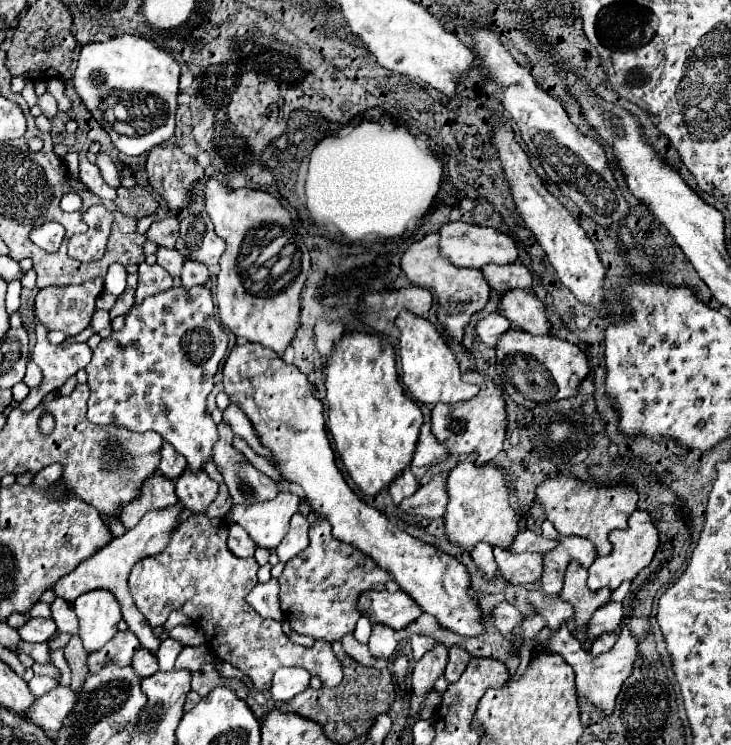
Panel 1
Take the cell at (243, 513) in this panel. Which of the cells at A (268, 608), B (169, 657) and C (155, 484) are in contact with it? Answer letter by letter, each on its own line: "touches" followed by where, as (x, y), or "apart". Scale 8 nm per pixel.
A: apart
B: apart
C: apart

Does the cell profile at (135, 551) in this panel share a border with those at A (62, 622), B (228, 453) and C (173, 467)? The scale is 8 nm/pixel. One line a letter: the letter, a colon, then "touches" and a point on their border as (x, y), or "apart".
A: touches (64, 600)
B: apart
C: apart

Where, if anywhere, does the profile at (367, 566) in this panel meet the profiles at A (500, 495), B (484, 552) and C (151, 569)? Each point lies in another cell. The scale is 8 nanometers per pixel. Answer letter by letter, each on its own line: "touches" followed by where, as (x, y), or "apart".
A: apart
B: apart
C: touches (324, 640)

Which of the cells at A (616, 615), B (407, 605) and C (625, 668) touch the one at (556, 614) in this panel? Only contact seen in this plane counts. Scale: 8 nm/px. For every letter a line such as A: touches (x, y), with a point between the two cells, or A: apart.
A: apart
B: apart
C: touches (559, 628)

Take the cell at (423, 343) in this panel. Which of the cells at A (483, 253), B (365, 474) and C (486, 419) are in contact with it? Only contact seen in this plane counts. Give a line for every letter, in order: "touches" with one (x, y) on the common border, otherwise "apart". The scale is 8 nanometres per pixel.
A: apart
B: touches (401, 383)
C: touches (463, 400)

